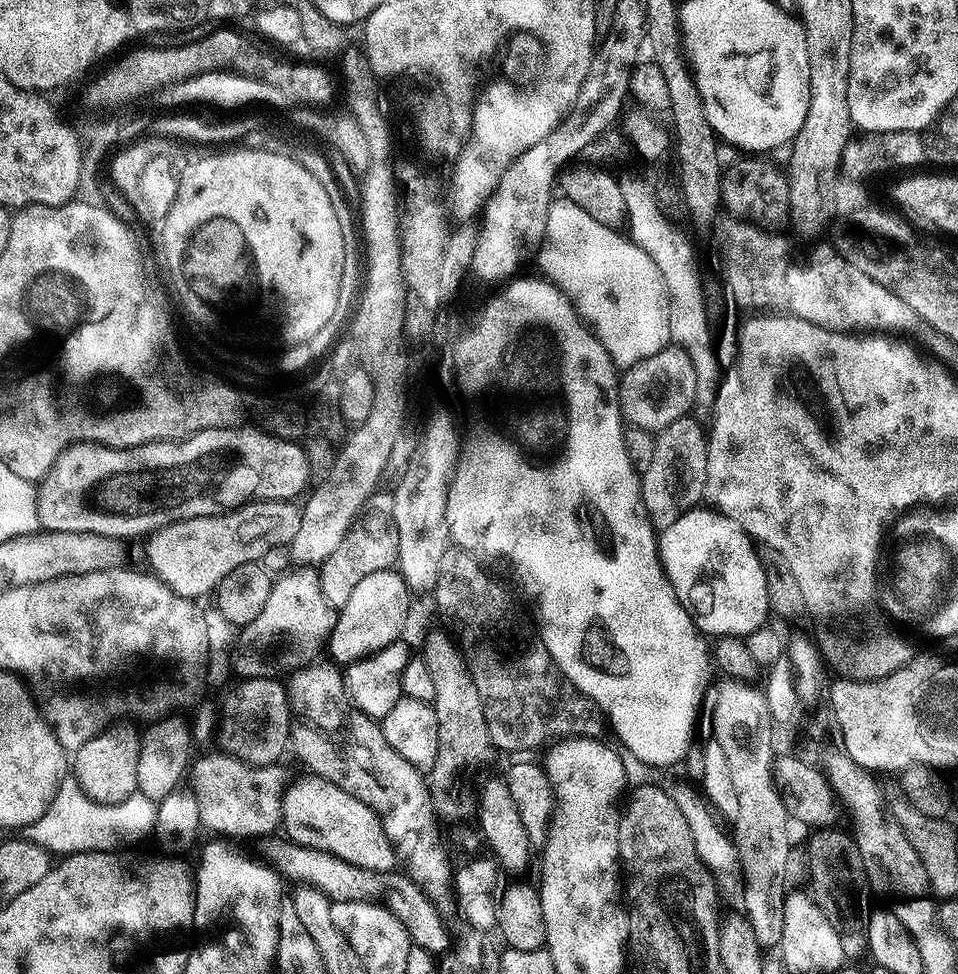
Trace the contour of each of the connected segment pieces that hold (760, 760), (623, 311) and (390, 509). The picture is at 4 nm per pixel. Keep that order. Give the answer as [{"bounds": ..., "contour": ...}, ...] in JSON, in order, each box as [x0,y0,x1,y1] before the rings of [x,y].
[{"bounds":[712,680,792,949],"contour":[[[734,680],[723,681],[725,684],[716,692],[716,701],[712,704],[712,737],[716,745],[726,754],[726,763],[730,766],[731,781],[738,796],[738,816],[731,821],[730,837],[736,844],[738,859],[744,875],[744,902],[743,913],[748,917],[750,926],[754,930],[754,938],[758,938],[761,949],[775,949],[780,943],[783,932],[783,906],[786,895],[784,888],[784,875],[788,872],[788,859],[792,856],[792,840],[788,837],[788,824],[790,817],[775,788],[772,780],[772,728],[774,721],[768,709],[765,693],[752,682]]]},{"bounds":[538,198,672,369],"contour":[[[556,198],[548,211],[544,243],[540,245],[538,253],[539,260],[540,268],[544,271],[541,273],[546,274],[547,279],[553,281],[568,297],[580,319],[600,339],[617,369],[634,366],[642,362],[642,358],[650,358],[650,354],[669,347],[672,335],[666,282],[662,282],[662,274],[658,274],[658,266],[650,262],[650,254],[646,254],[646,250],[638,247],[627,235],[615,228],[602,226],[602,222],[594,222],[594,218],[590,218],[582,206],[574,206],[574,202]]]},{"bounds":[319,490,398,610],"contour":[[[377,490],[356,515],[356,520],[346,530],[346,538],[330,558],[319,565],[322,594],[327,604],[339,610],[350,598],[350,590],[362,582],[362,578],[370,578],[378,574],[378,570],[396,568],[398,558],[398,526],[394,524],[394,498],[391,491]]]}]

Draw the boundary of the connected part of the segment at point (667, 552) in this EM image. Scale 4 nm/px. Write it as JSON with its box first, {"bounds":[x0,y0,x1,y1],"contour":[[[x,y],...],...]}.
{"bounds":[658,510,769,634],"contour":[[[693,510],[685,512],[682,519],[675,526],[661,531],[659,533],[658,551],[660,553],[660,561],[666,569],[669,576],[674,578],[676,586],[676,597],[683,600],[684,609],[692,615],[692,621],[698,625],[701,632],[705,634],[747,634],[753,632],[756,627],[765,623],[764,615],[769,615],[768,595],[766,594],[766,586],[764,585],[764,575],[762,574],[762,562],[758,559],[758,548],[755,543],[750,542],[750,537],[746,530],[742,530],[738,526],[738,522],[726,520],[724,516],[715,510],[707,510],[708,512],[700,512],[701,510]]]}

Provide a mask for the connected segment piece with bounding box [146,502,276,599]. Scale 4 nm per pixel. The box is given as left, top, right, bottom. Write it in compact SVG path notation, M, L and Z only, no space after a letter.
M249 502L216 516L192 516L188 520L176 518L173 524L172 521L165 523L146 540L151 571L188 599L201 598L207 592L208 595L215 593L216 585L230 574L230 570L238 570L238 566L257 559L256 528L272 528L276 524L270 505L262 505L260 512L256 512L256 506Z

